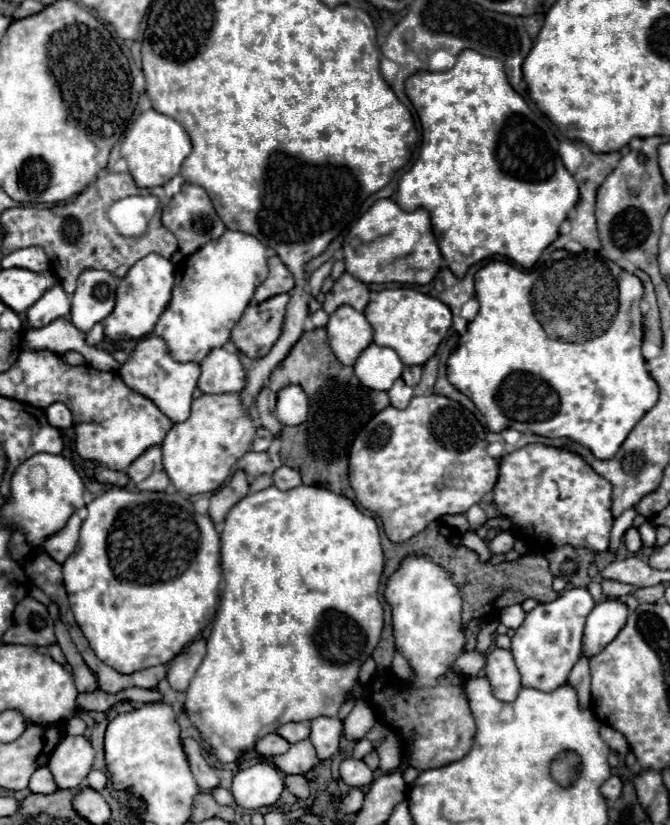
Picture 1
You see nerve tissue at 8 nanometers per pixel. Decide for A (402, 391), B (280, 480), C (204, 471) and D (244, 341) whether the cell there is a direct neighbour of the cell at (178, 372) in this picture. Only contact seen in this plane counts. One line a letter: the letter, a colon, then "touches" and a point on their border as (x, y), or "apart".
A: apart
B: apart
C: touches (189, 413)
D: apart

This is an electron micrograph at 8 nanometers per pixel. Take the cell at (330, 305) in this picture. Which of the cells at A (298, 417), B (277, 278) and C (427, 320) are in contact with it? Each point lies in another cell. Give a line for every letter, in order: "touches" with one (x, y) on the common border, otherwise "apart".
A: apart
B: apart
C: touches (368, 302)

